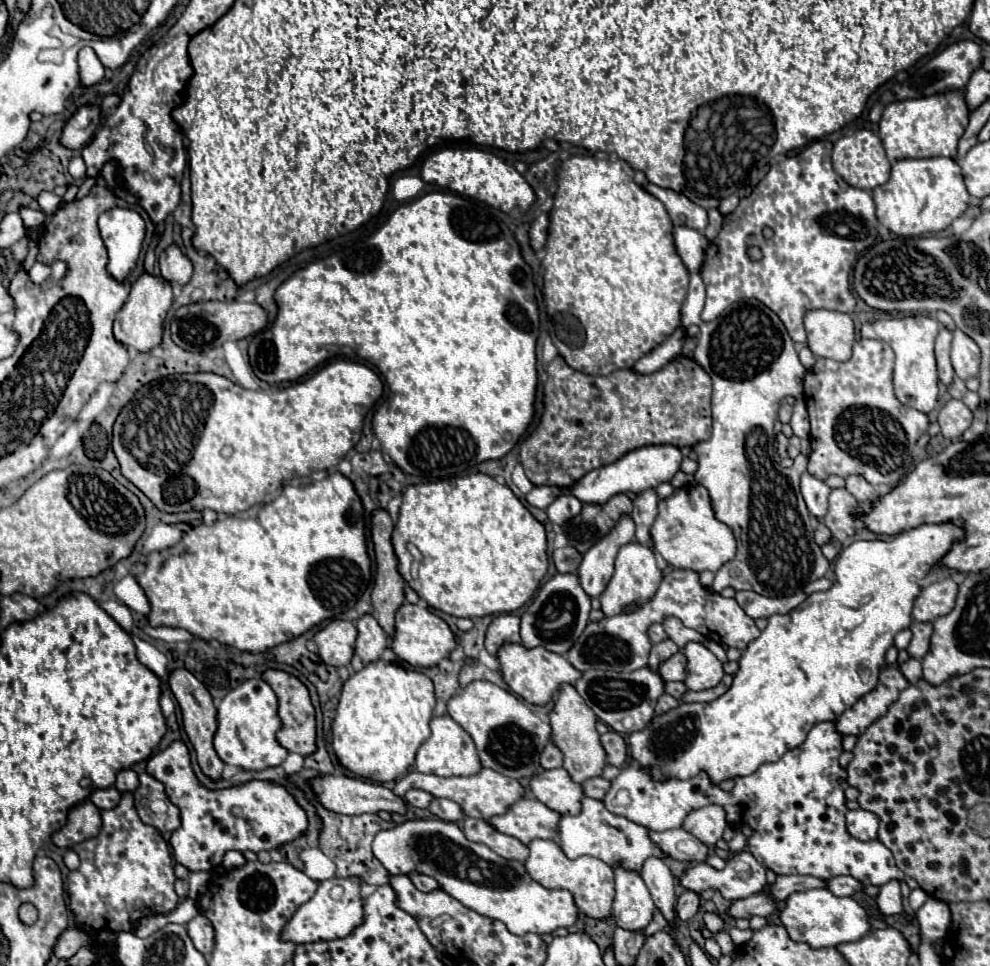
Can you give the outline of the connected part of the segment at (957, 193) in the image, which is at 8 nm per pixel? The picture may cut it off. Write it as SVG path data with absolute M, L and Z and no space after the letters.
M949 157L899 159L891 167L889 181L873 189L873 201L883 227L901 237L919 237L947 229L967 209L969 193L961 177L961 167Z

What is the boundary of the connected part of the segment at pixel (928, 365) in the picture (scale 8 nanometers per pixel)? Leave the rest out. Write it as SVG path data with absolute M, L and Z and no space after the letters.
M905 315L905 317L891 317L891 319L875 319L865 321L861 325L861 337L869 339L881 339L891 345L895 351L895 373L893 373L893 385L895 385L895 397L921 413L929 413L937 405L937 391L939 391L939 379L937 379L937 367L935 367L935 355L933 355L933 343L935 335L939 331L939 321L931 319L929 315Z

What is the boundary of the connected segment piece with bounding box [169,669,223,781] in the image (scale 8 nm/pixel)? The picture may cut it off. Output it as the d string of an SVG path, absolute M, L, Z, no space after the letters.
M175 669L171 671L171 677L169 677L169 685L171 685L171 691L175 695L175 699L179 701L181 705L181 713L183 713L183 729L187 731L195 751L197 751L197 761L199 761L199 767L201 771L211 779L211 781L219 781L221 779L221 771L223 771L223 761L219 759L219 755L215 753L213 749L213 735L215 735L215 729L217 729L217 721L215 721L215 705L213 705L213 699L209 695L209 691L205 689L205 685L201 681L195 679L195 675L187 669Z

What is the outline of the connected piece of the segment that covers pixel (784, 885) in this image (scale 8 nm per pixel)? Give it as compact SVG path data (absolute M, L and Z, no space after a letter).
M777 875L777 881L769 887L769 895L773 901L785 901L791 893L813 887L825 887L825 881L805 875Z

